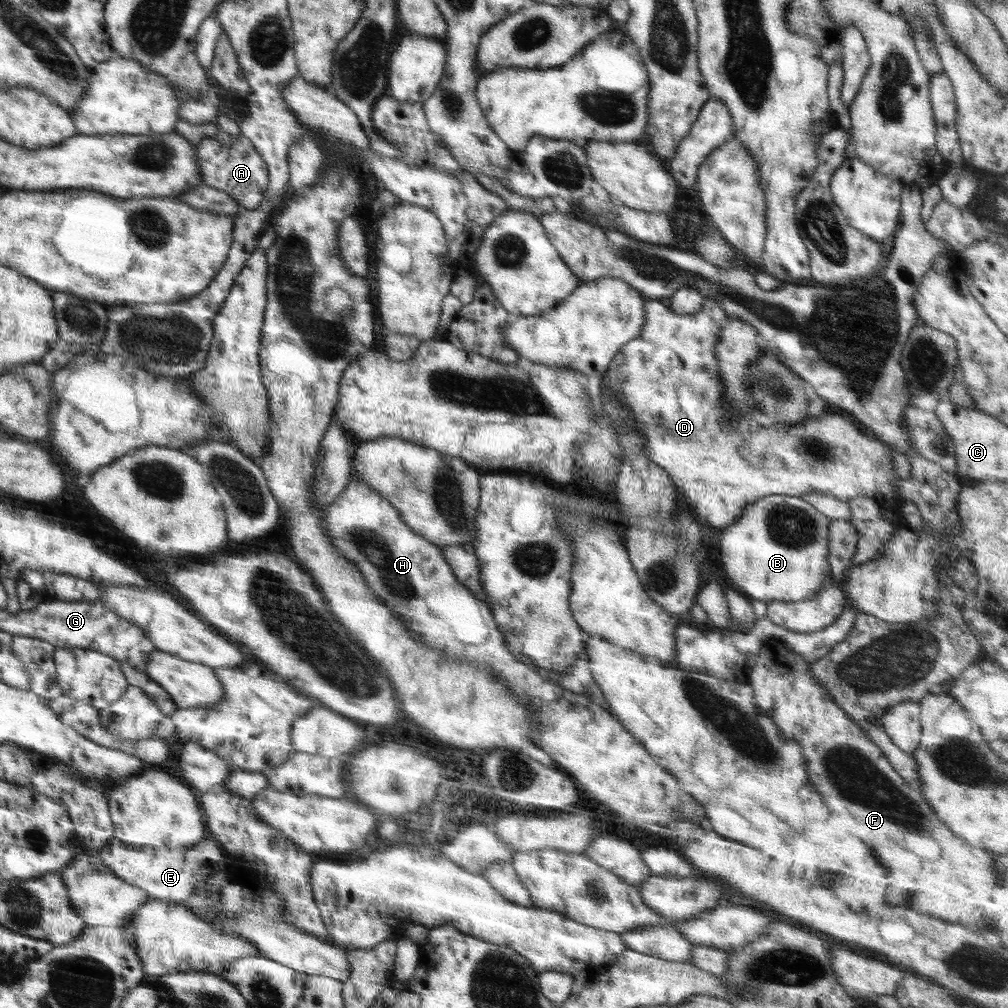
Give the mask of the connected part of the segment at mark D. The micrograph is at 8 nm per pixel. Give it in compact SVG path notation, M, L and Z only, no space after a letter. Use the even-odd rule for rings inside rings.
M645 298L645 312L646 312L646 325L640 332L638 338L626 342L625 346L621 349L621 352L608 364L606 372L604 372L603 378L599 381L598 390L604 387L606 389L612 389L616 399L624 401L626 405L626 411L632 413L633 418L637 421L640 433L644 435L644 452L654 463L658 464L658 467L662 467L674 484L681 502L685 502L688 506L692 507L696 511L696 515L700 518L704 518L706 522L709 522L716 528L726 528L730 524L734 524L742 512L746 510L746 506L754 504L756 500L764 498L764 496L770 496L774 494L790 495L790 496L804 496L804 494L810 494L810 492L818 492L818 494L830 494L830 496L836 496L842 500L847 501L848 498L858 498L858 496L866 496L870 500L879 506L886 506L890 504L892 511L900 511L904 506L905 498L900 496L898 488L894 485L894 478L898 478L898 474L892 467L892 447L886 445L883 441L878 439L875 435L870 435L867 429L852 417L846 414L832 414L828 412L828 409L822 413L820 418L808 418L804 424L798 424L798 426L790 426L786 428L785 424L764 425L760 419L752 417L741 417L740 419L728 419L724 414L724 399L726 399L726 388L722 392L722 382L718 382L718 363L715 360L713 349L714 343L718 340L718 333L722 322L725 318L728 318L726 312L722 306L715 302L712 298L705 298L705 304L702 306L700 312L694 315L680 315L672 312L670 308L664 306L658 299Z

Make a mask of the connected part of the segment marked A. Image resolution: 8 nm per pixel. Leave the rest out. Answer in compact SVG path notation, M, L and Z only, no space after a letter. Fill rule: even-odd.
M222 132L212 138L204 138L196 146L196 159L198 159L198 169L204 184L234 197L238 201L238 207L254 210L262 203L270 181L268 169L249 138L240 134L238 139L234 139Z

